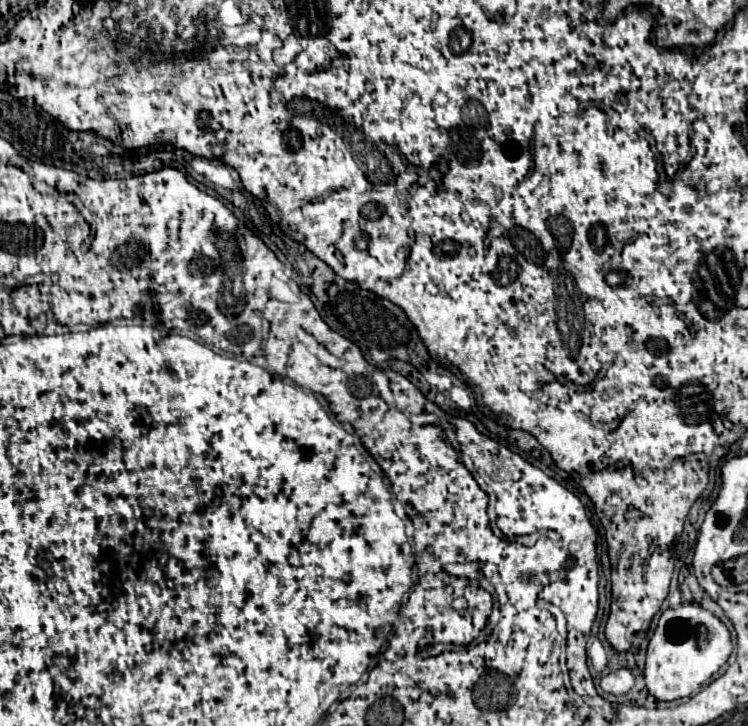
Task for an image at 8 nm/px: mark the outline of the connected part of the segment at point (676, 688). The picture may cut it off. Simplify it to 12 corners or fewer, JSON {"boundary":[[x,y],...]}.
{"boundary":[[700,605],[660,615],[646,689],[690,697],[728,661],[726,625]]}

